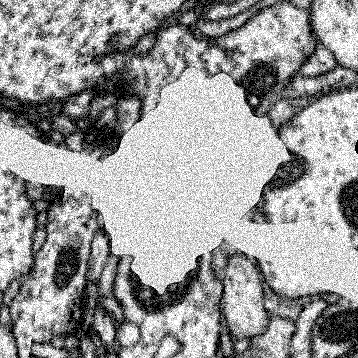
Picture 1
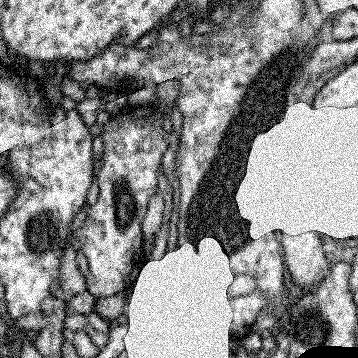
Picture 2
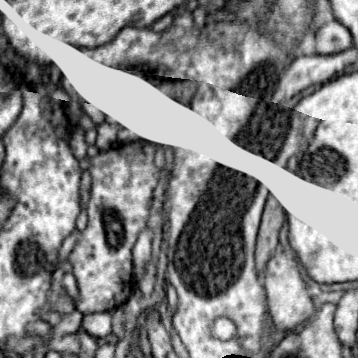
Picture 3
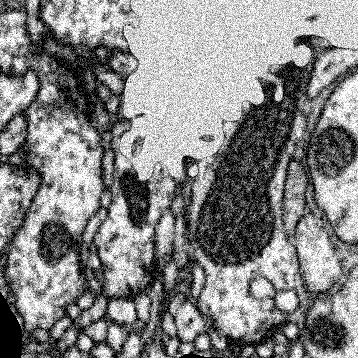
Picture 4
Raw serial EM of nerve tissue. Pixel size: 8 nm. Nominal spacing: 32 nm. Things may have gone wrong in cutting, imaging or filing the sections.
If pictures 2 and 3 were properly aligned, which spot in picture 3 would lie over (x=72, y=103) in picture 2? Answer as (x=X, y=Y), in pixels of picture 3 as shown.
(x=92, y=124)

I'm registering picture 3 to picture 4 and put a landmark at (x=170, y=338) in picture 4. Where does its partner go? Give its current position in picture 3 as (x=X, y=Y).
(x=143, y=354)

